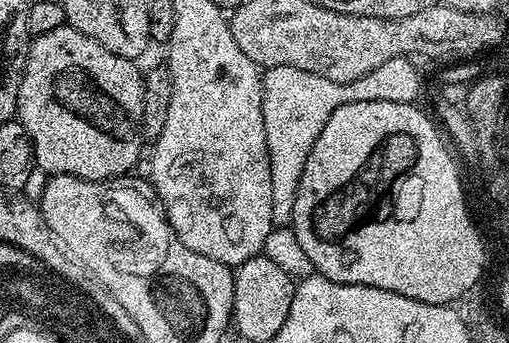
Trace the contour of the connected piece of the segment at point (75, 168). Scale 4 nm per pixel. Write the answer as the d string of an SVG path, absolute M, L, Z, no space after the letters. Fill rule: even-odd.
M62 24L54 27L54 31L37 33L31 38L28 47L28 58L24 64L24 74L22 83L18 87L18 103L16 104L16 117L26 127L26 131L32 140L32 146L36 152L35 168L41 169L49 175L66 175L67 177L81 177L87 181L111 181L120 179L123 173L128 173L136 165L136 160L140 157L140 145L136 142L136 133L141 132L144 119L144 79L141 70L136 70L137 62L135 60L114 55L114 51L106 51L102 43L94 43L90 35L82 35L70 24Z

